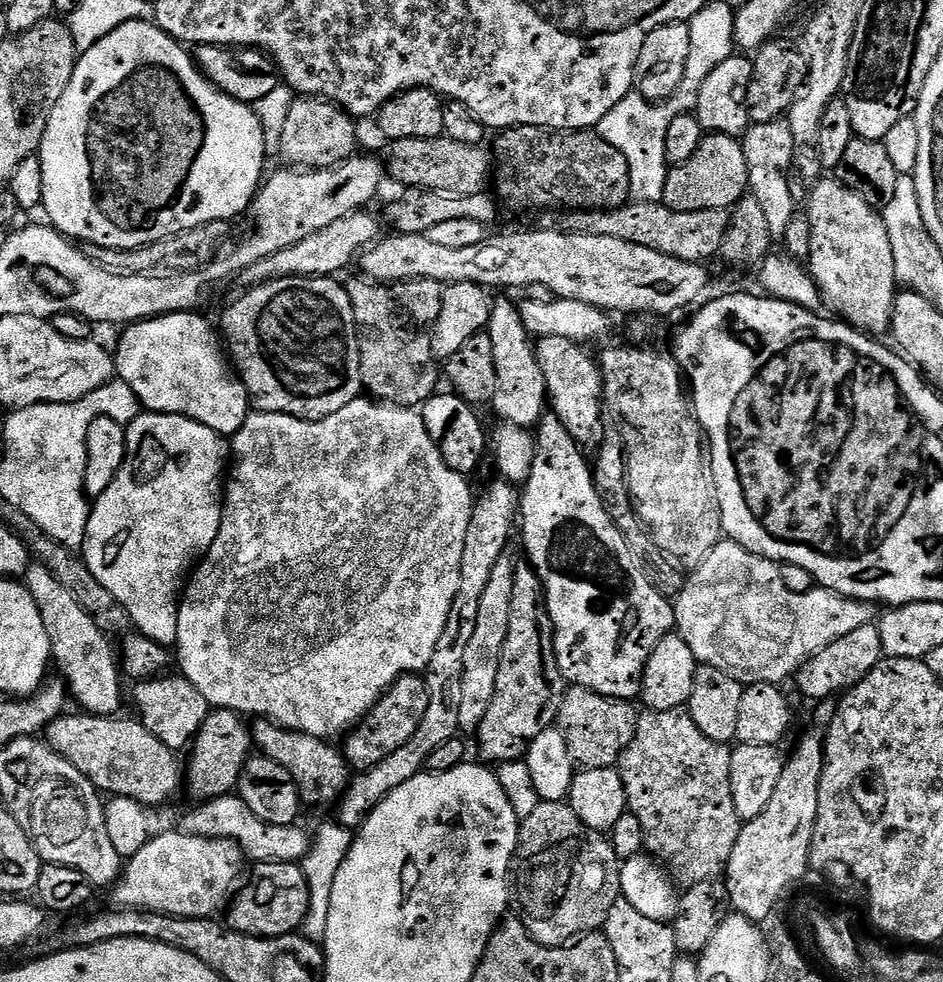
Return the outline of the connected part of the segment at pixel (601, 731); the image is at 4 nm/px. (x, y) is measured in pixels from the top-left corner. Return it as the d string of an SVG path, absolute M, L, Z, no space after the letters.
M575 686L569 687L564 693L558 727L566 738L566 746L573 765L579 766L581 769L611 768L619 765L620 756L628 749L636 733L638 712L637 709L634 710L632 707L633 705L626 700L612 700L594 690L586 690Z

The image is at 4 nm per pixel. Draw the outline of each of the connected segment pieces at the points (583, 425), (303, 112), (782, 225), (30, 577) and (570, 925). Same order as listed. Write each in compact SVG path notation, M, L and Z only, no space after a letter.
M539 337L534 344L536 350L536 357L538 358L538 366L542 366L542 374L546 378L548 383L548 399L547 403L550 405L551 415L557 416L562 422L562 426L566 426L566 430L570 430L570 438L574 438L576 443L580 445L581 448L585 450L596 450L600 447L600 439L604 436L604 425L606 423L606 417L603 416L603 412L606 412L606 405L604 403L604 378L600 375L600 365L595 359L592 360L583 352L581 345L575 340L570 338L544 338Z
M301 96L293 101L284 116L284 125L280 128L280 156L288 163L285 165L296 170L332 168L357 155L357 121L343 108L315 96Z
M787 119L771 120L761 124L752 124L742 137L748 171L748 192L762 206L766 222L770 222L770 234L773 238L782 238L786 234L786 222L795 219L798 205L790 198L789 172L793 171L794 134L790 134Z
M35 562L29 563L22 583L30 598L34 598L38 614L42 614L42 626L46 626L46 638L50 638L55 671L57 668L61 672L57 673L67 684L71 699L75 703L77 700L80 703L77 705L90 716L116 716L120 703L124 700L124 692L120 689L122 673L113 641L102 630L98 630L98 626L94 626L94 618L90 618L90 614L86 614L82 606L78 606L78 601L70 594L70 590L66 590L66 586L62 586L62 582L58 582L58 578L54 578L54 574L46 570L46 566Z
M558 800L541 802L530 818L520 822L520 843L516 845L514 857L514 904L520 907L518 915L528 927L533 940L548 948L555 948L603 929L610 906L614 906L614 902L622 896L621 863L611 839L605 833L591 832L567 803Z

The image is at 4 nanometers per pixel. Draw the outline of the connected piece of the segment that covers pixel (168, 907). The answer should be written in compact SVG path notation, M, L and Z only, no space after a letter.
M183 830L164 832L161 836L153 835L138 854L127 857L110 895L121 908L143 908L145 912L186 918L212 918L220 907L221 911L231 901L244 864L245 854L232 840L202 838Z

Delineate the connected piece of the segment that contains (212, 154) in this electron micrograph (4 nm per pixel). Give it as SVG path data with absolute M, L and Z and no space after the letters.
M146 20L126 22L122 26L118 26L118 30L106 34L106 38L102 38L102 42L90 46L90 50L79 53L76 69L70 78L70 86L66 86L66 94L62 94L62 98L58 98L58 106L54 106L54 110L50 114L48 125L46 126L46 134L42 138L38 153L42 162L42 198L44 199L42 212L45 212L52 219L49 220L51 227L55 228L60 235L69 237L76 242L83 242L84 244L97 244L103 248L137 248L138 246L146 246L150 242L158 242L162 238L173 236L179 232L201 228L202 225L209 224L210 222L218 222L219 220L235 221L235 216L240 216L243 212L245 215L251 209L252 202L255 200L257 192L260 191L260 185L266 176L266 171L264 172L264 128L260 125L259 118L256 117L256 111L255 107L238 102L234 98L230 98L225 92L219 92L201 74L200 67L196 64L193 53L185 45L181 44L179 40L175 40L172 36L167 36L164 31L156 27L155 23Z

